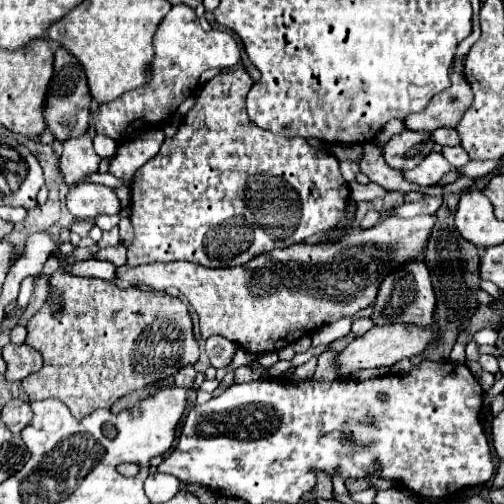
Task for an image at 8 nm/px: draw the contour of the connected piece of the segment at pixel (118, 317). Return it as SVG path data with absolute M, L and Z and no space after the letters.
M52 274L50 292L60 294L62 308L52 312L48 302L28 320L26 344L38 350L44 366L22 380L30 402L56 398L62 400L74 418L84 418L98 408L112 408L112 404L148 384L168 378L170 372L198 362L198 344L192 334L192 320L186 304L166 292L142 292L140 288L118 288L110 280L80 278L70 274Z

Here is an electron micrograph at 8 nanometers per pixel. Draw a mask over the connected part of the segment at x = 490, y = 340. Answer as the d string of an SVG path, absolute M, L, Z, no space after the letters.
M484 328L478 331L473 337L477 344L490 346L494 346L496 344L497 338L498 333L492 328Z

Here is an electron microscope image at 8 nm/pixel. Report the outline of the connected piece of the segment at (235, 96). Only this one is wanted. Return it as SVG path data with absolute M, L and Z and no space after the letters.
M230 70L230 72L220 72L218 76L214 76L200 90L194 108L180 122L176 136L166 138L164 144L160 146L160 152L152 160L148 160L140 170L136 170L132 184L130 184L130 190L132 190L130 222L132 222L134 234L136 234L132 244L128 246L128 264L130 266L152 264L152 262L174 262L174 260L188 260L188 262L196 262L196 264L202 264L208 268L240 266L240 264L246 264L248 260L252 260L254 256L258 256L262 252L270 252L276 248L298 244L298 242L310 238L312 234L316 234L320 230L334 228L340 222L340 218L344 216L348 196L350 196L350 188L348 188L348 182L340 174L338 160L328 150L312 148L304 138L298 138L298 136L296 138L284 138L284 136L276 136L264 128L256 126L246 114L246 94L250 92L252 84L254 84L254 80L250 78L250 74L246 70Z

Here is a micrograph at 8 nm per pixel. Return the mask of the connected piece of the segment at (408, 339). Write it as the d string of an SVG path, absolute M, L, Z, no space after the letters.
M406 324L374 326L374 328L370 328L364 336L354 338L354 340L336 356L336 366L338 366L342 378L350 378L350 374L352 374L354 370L362 370L362 368L392 366L392 364L400 362L402 358L410 358L410 356L416 356L416 354L424 352L424 348L428 346L428 340L432 340L432 336L436 336L436 326L430 326L428 330L422 330L422 328L418 328L418 326L408 328Z

